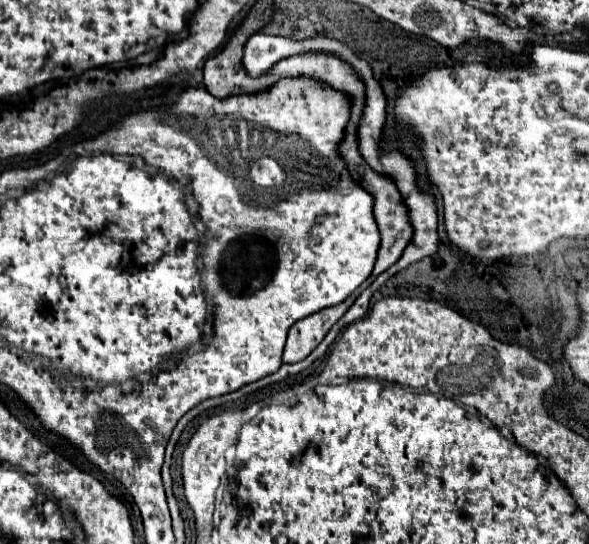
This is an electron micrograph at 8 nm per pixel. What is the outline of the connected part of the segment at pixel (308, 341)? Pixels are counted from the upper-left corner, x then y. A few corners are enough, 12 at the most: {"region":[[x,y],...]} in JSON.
{"region":[[357,296],[295,322],[283,362],[301,362]]}

